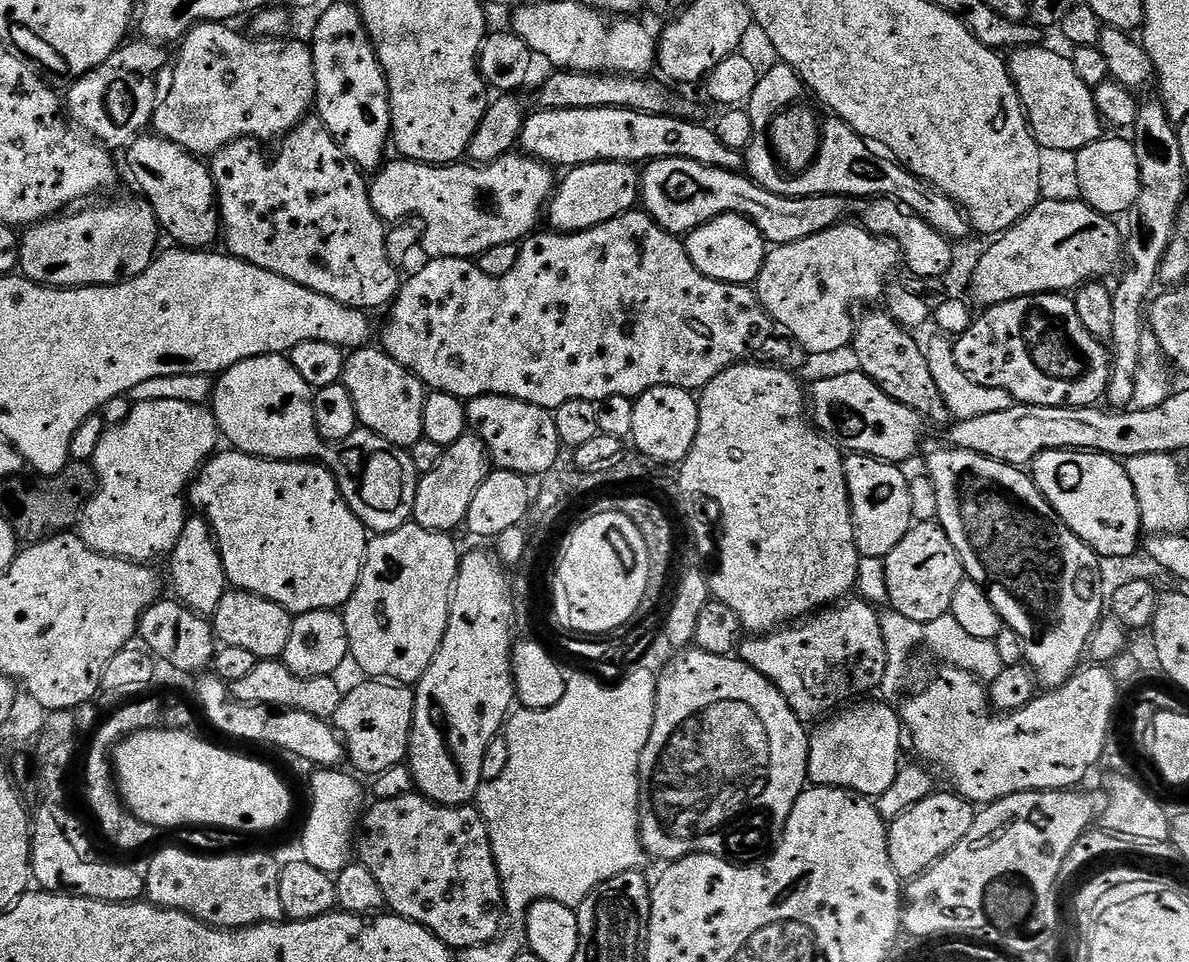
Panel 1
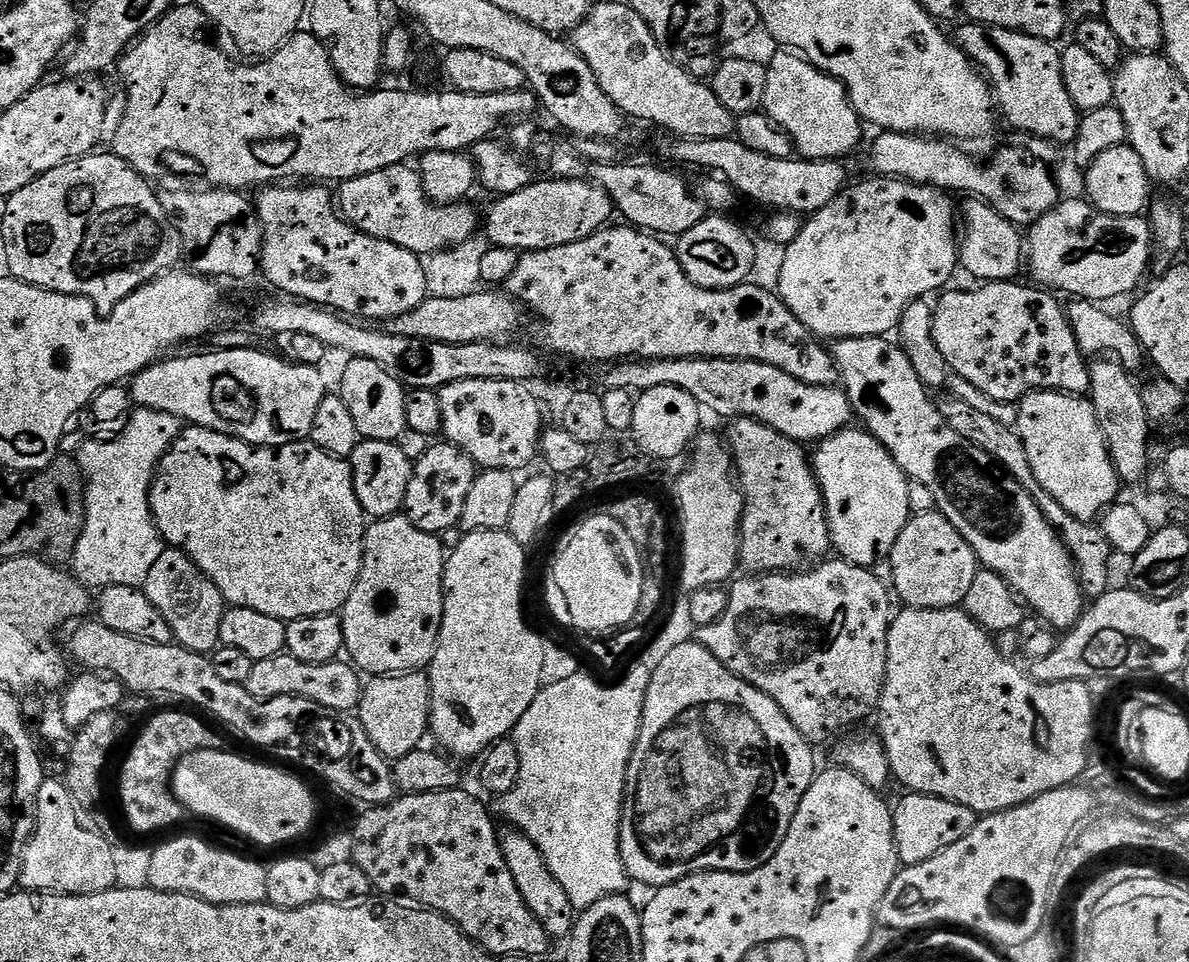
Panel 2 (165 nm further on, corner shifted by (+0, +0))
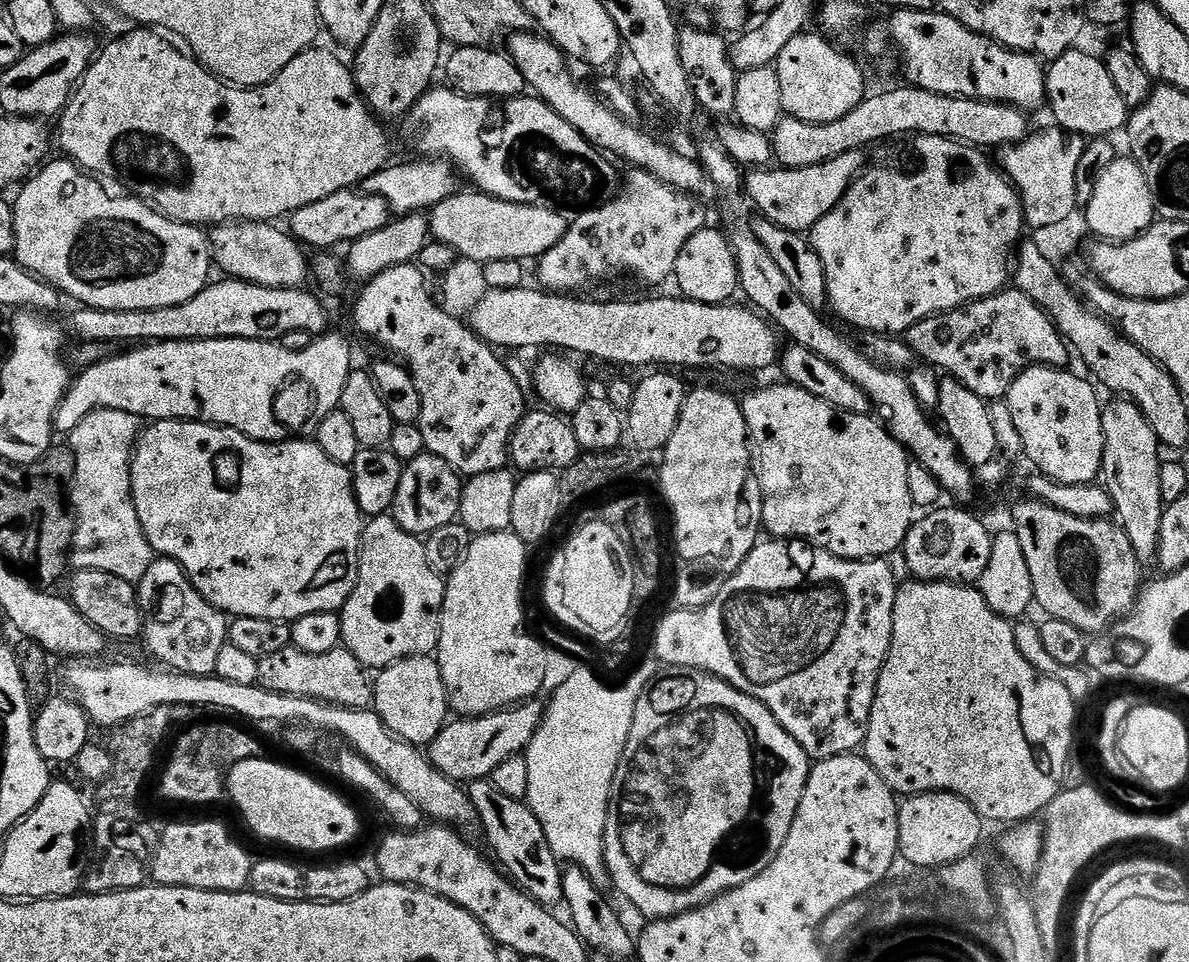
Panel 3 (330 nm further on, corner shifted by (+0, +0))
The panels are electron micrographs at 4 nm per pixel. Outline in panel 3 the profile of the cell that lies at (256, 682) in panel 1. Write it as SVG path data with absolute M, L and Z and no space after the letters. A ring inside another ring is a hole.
M341 646L326 654L306 654L306 650L288 647L258 660L256 683L278 694L294 694L298 698L321 700L343 708L368 708L372 704L374 676L354 654Z

